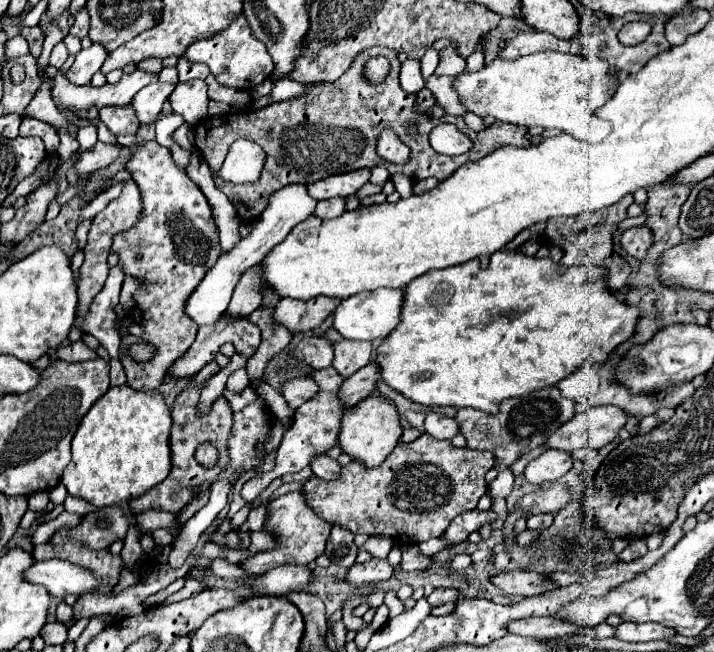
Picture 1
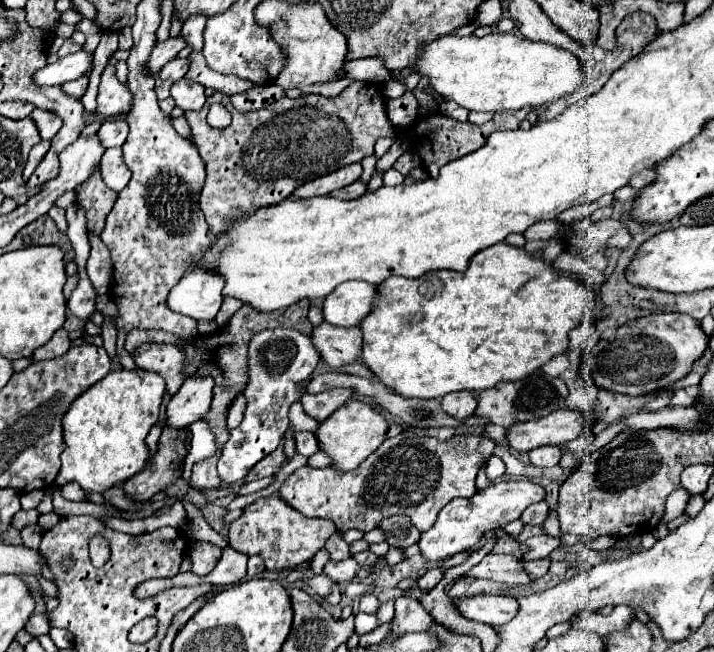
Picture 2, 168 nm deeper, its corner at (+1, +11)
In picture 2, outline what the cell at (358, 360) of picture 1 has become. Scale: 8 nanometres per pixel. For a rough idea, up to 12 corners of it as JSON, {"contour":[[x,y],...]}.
{"contour":[[321,323],[311,339],[331,369],[361,359],[359,327]]}

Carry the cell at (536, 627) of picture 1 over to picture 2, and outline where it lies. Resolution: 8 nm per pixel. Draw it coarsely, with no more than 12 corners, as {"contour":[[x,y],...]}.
{"contour":[[475,595],[459,599],[467,619],[505,625],[517,615],[509,595]]}

